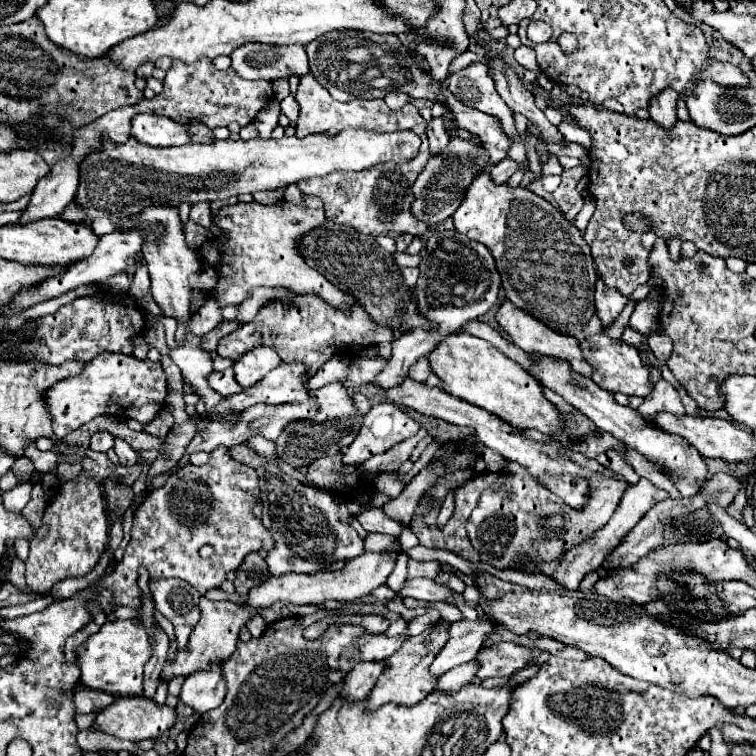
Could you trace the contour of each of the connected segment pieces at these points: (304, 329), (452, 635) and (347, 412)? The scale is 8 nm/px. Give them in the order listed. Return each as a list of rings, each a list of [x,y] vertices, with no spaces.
[[[296,295],[288,303],[272,301],[264,305],[254,317],[254,321],[222,337],[222,343],[218,345],[218,353],[222,357],[230,357],[236,361],[256,345],[266,345],[276,349],[282,361],[286,363],[302,361],[308,367],[308,375],[312,375],[330,357],[330,353],[354,355],[356,347],[372,347],[372,345],[392,343],[392,341],[394,341],[392,329],[372,321],[372,317],[368,317],[368,313],[364,313],[360,305],[354,305],[348,311],[334,311],[328,303],[324,303],[316,295]]]
[[[458,621],[448,629],[448,641],[434,657],[430,673],[434,677],[444,675],[448,669],[454,669],[466,661],[472,661],[484,645],[486,635],[492,633],[492,625],[484,621]]]
[[[330,383],[326,387],[312,391],[312,399],[320,405],[318,415],[314,419],[296,421],[288,425],[276,439],[280,459],[284,463],[290,463],[292,467],[308,465],[312,463],[312,459],[320,459],[322,455],[334,455],[338,451],[344,451],[352,443],[362,425],[362,415],[354,409],[348,389],[342,383]]]

